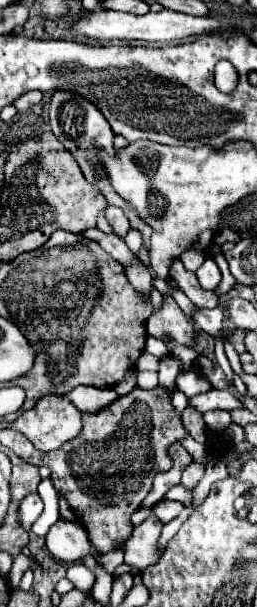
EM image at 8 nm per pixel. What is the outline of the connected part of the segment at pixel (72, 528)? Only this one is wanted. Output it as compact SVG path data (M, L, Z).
M59 519L45 537L47 551L63 561L63 563L75 563L81 561L91 553L91 543L87 537L87 531L79 523L69 523L65 519Z

